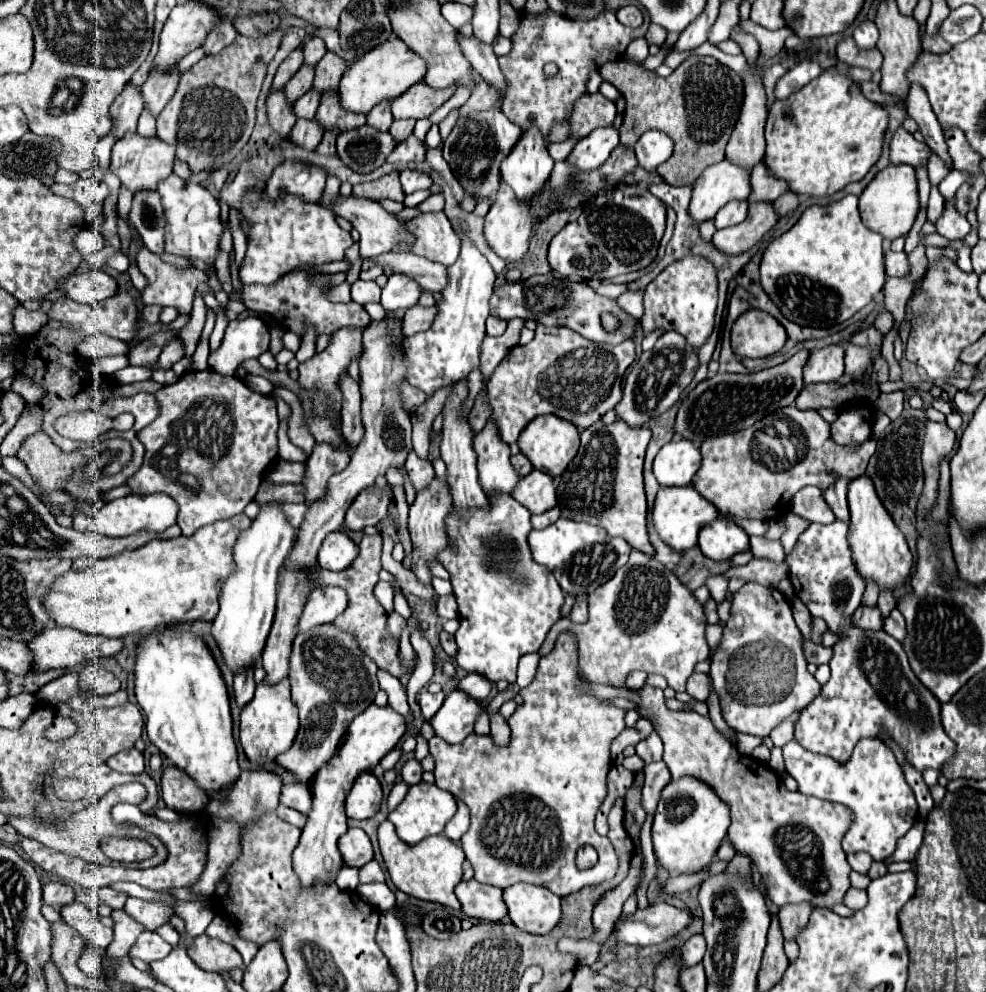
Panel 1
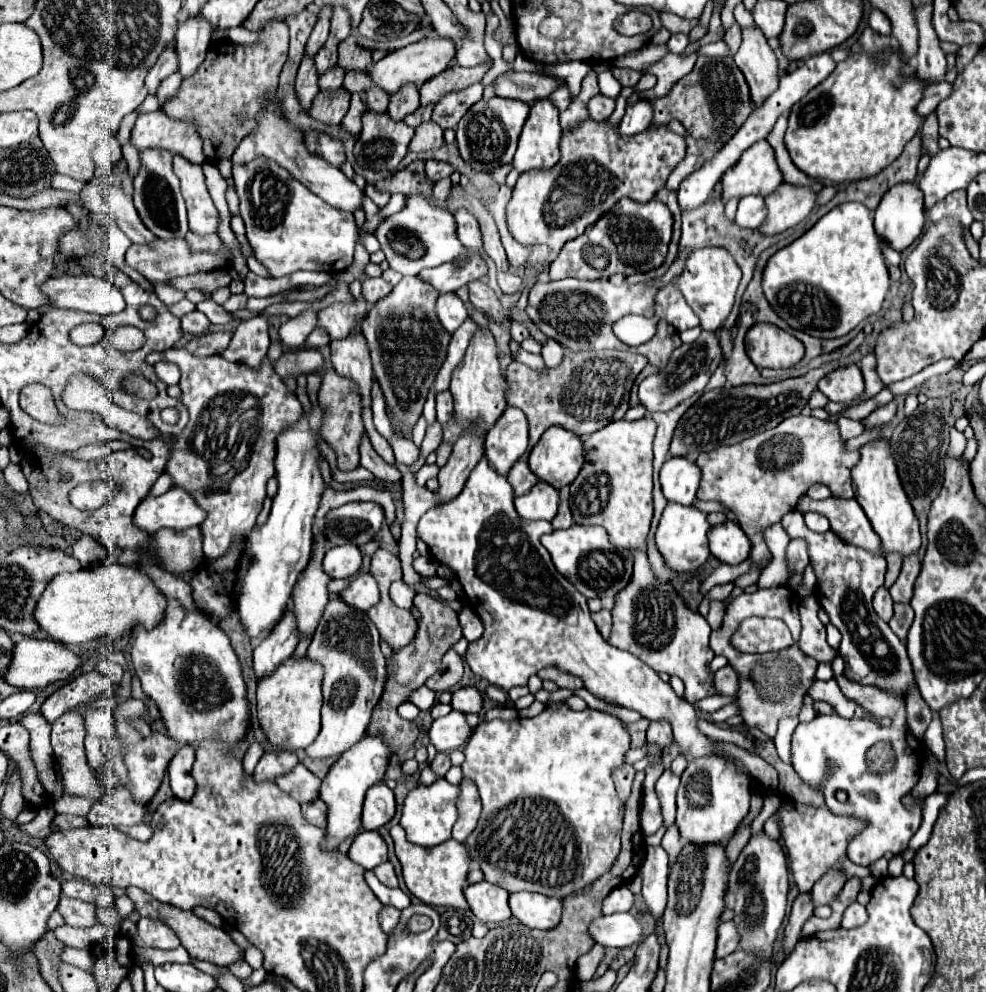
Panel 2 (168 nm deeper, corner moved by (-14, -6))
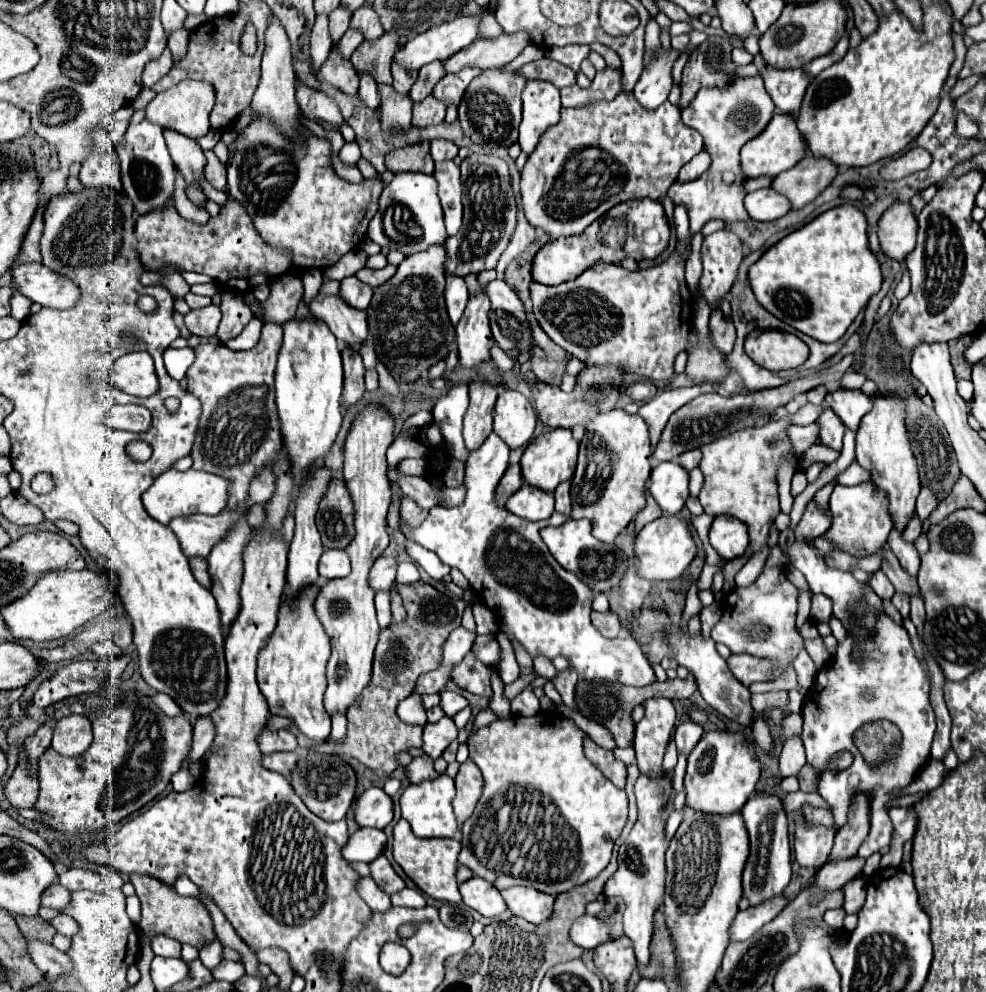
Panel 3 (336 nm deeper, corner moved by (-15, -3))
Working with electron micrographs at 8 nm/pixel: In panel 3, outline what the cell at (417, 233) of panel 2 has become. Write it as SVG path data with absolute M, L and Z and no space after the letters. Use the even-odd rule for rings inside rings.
M423 172L393 174L389 184L381 192L379 208L369 224L367 236L379 246L387 246L389 250L401 250L405 256L447 240L435 178Z

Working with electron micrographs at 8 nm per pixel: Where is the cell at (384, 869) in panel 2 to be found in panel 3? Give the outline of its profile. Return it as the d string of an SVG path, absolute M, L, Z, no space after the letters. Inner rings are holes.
M379 856L379 858L375 858L371 864L369 864L369 868L371 868L371 878L375 880L375 884L385 892L385 894L395 894L395 892L399 892L399 890L403 890L405 888L405 882L397 876L397 872L391 868L391 864L389 864L389 860L385 858L385 856Z

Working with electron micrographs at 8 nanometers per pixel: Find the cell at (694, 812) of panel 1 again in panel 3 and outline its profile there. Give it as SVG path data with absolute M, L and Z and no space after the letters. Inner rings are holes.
M727 728L709 730L697 742L689 754L685 790L687 804L693 810L703 810L709 814L733 814L743 808L743 804L753 796L759 782L761 764L755 754L755 746L741 732L729 732Z

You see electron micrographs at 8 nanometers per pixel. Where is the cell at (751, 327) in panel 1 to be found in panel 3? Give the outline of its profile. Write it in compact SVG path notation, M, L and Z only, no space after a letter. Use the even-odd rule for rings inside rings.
M753 330L745 340L745 352L771 372L797 368L809 358L809 348L801 338L779 330Z

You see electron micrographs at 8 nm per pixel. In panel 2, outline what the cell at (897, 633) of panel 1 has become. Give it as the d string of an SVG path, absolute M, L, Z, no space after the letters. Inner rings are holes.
M896 603L894 605L894 617L890 619L890 629L904 641L906 635L908 635L908 629L912 625L912 619L914 619L914 611L910 605L902 605L902 603Z

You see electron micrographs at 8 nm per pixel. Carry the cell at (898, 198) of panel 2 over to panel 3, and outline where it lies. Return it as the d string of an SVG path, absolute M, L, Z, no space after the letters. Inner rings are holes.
M893 202L879 220L879 244L887 258L905 260L915 248L917 218L909 202Z

